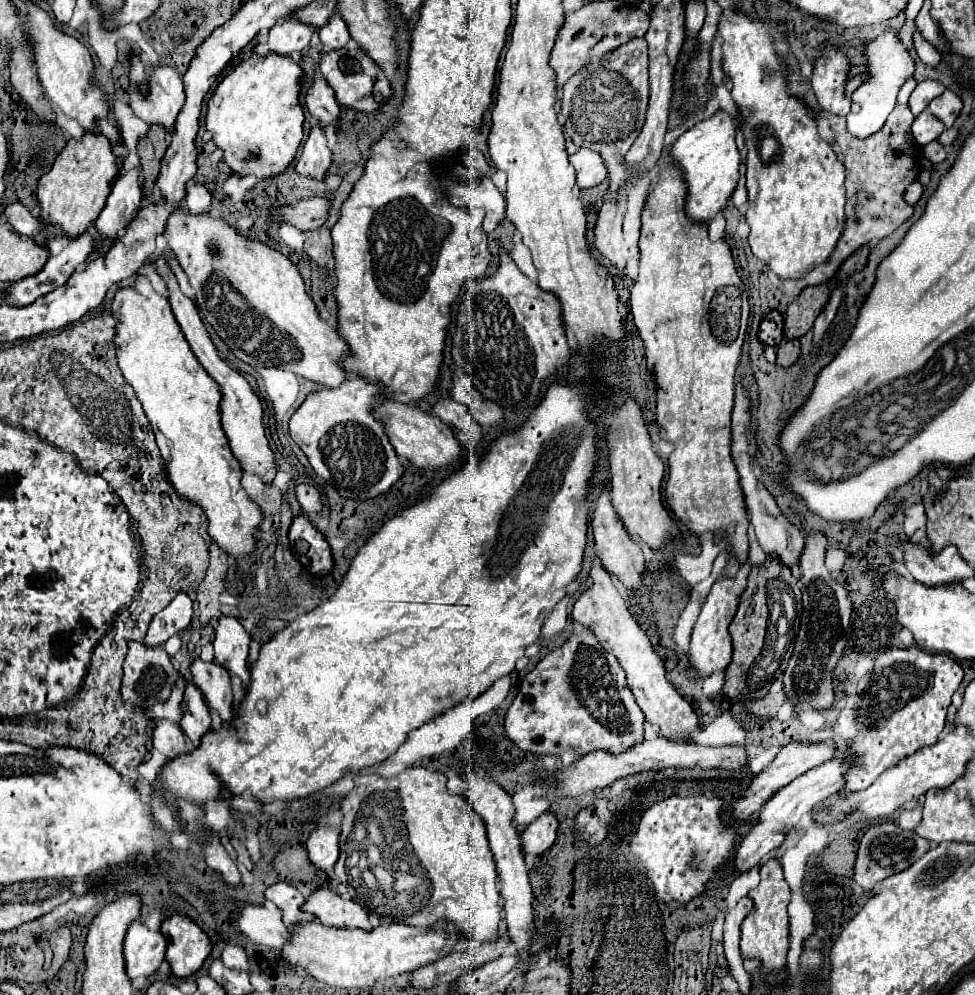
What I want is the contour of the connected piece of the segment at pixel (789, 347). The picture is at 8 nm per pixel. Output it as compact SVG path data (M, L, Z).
M782 341L778 345L778 365L780 367L792 367L800 359L800 343L794 341Z

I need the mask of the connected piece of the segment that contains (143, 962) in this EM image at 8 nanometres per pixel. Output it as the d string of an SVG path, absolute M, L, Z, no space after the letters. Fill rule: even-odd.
M134 921L124 939L124 959L128 977L148 977L158 971L166 955L166 945L168 939L160 931L152 931L144 923Z

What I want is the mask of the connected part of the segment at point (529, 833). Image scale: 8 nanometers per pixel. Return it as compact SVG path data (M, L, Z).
M552 811L542 813L538 819L534 819L524 831L522 831L522 849L524 853L532 851L536 857L548 851L556 839L558 819Z

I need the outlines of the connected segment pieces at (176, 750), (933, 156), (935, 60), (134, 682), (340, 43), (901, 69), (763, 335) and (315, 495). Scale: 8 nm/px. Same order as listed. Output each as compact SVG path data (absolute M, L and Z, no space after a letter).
M158 721L154 729L154 747L166 757L166 761L172 761L180 755L188 755L190 749L186 747L184 733L178 725L170 721Z
M940 141L928 143L928 145L924 147L924 155L926 155L926 159L930 159L932 163L942 163L942 161L946 159L946 151L944 151L944 147L940 145Z
M918 31L914 33L914 49L916 49L916 53L918 53L918 57L926 63L926 65L938 65L940 61L942 61L942 55L940 55L940 51L936 51L936 47L934 45L928 45L928 43L924 43L924 39L918 35Z
M140 641L128 643L128 653L124 659L124 679L122 679L122 701L136 707L152 707L158 701L166 701L172 685L178 679L178 671L172 667L168 653L162 647L148 647Z
M336 13L336 17L332 17L332 21L320 29L320 39L322 39L324 49L328 49L328 51L342 49L350 41L346 21Z
M886 31L882 33L876 41L872 41L868 45L866 51L866 65L868 65L868 73L872 79L866 81L860 89L856 89L856 93L852 95L854 101L860 103L860 113L858 115L848 115L848 131L852 131L856 137L868 137L870 133L876 133L886 117L890 115L890 111L896 105L896 95L900 91L900 87L906 83L906 79L910 79L914 75L914 59L910 55L910 51L900 43L898 35L894 31Z
M770 311L764 321L760 323L760 331L758 331L758 337L764 345L772 345L776 347L780 341L782 341L782 325L784 325L784 319L778 311Z
M298 485L296 495L298 495L298 501L300 501L304 513L320 513L322 511L322 497L320 497L316 487Z

